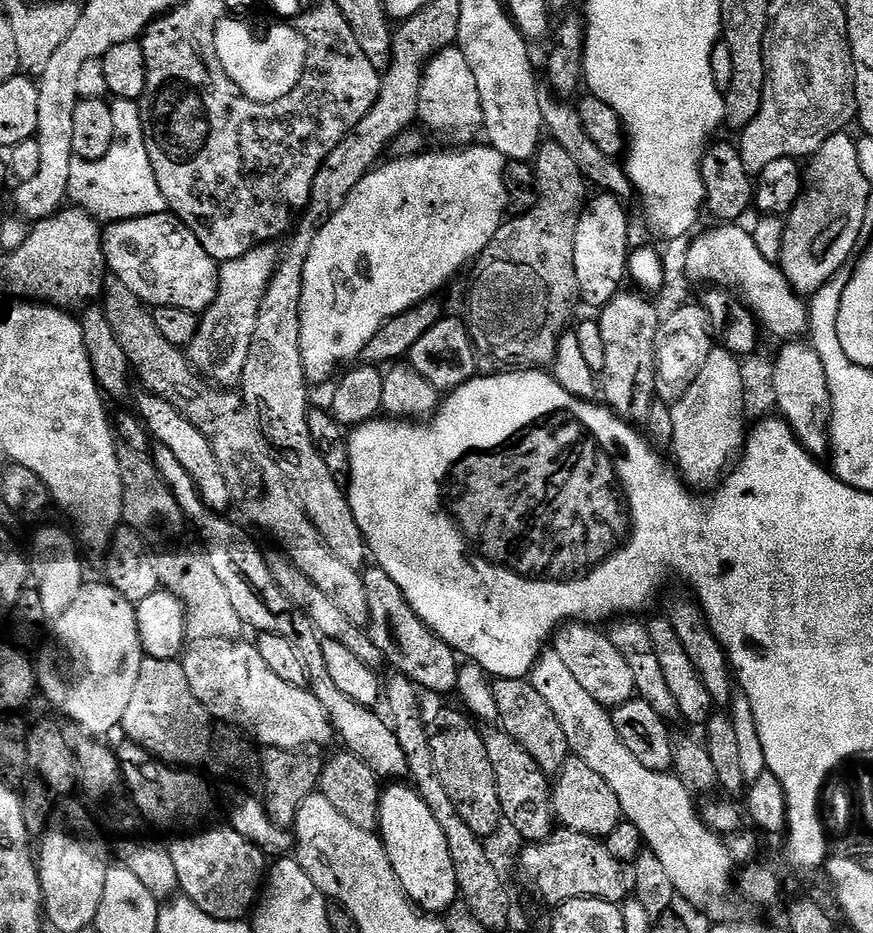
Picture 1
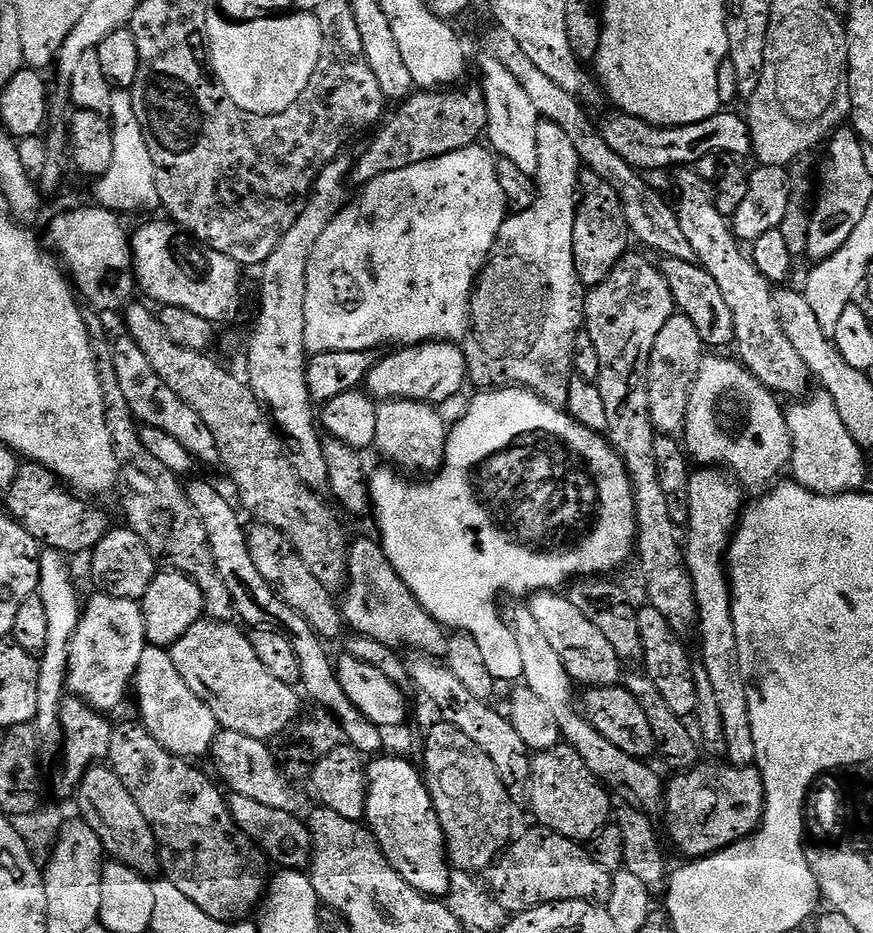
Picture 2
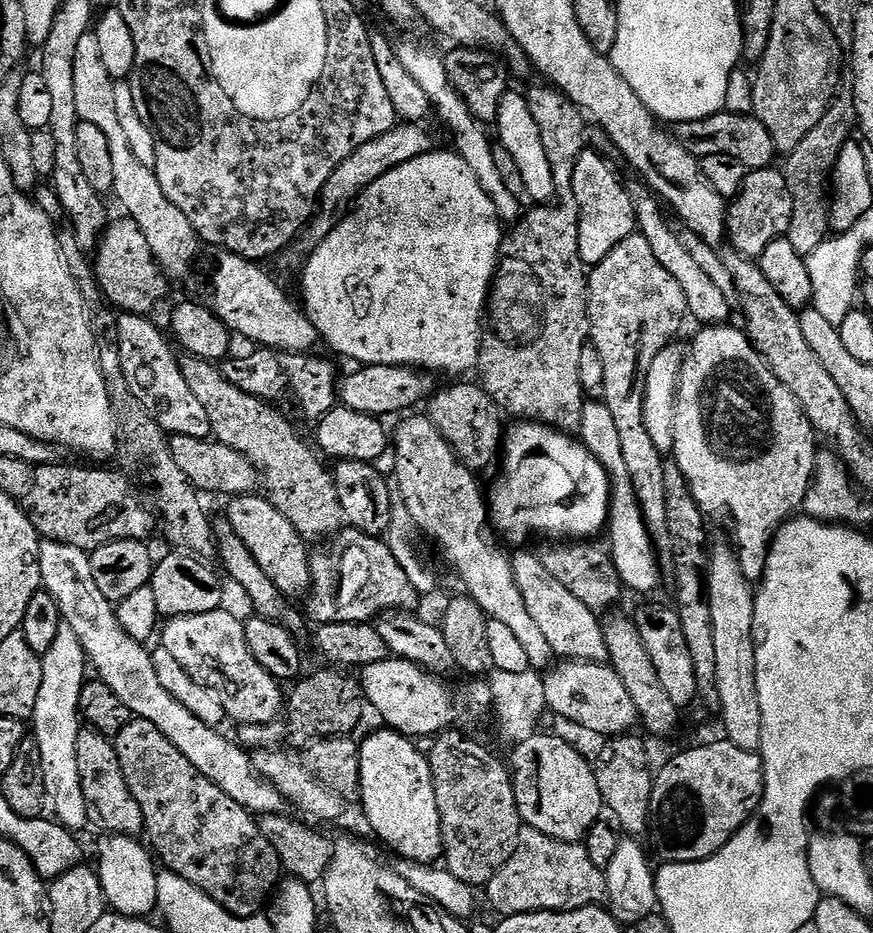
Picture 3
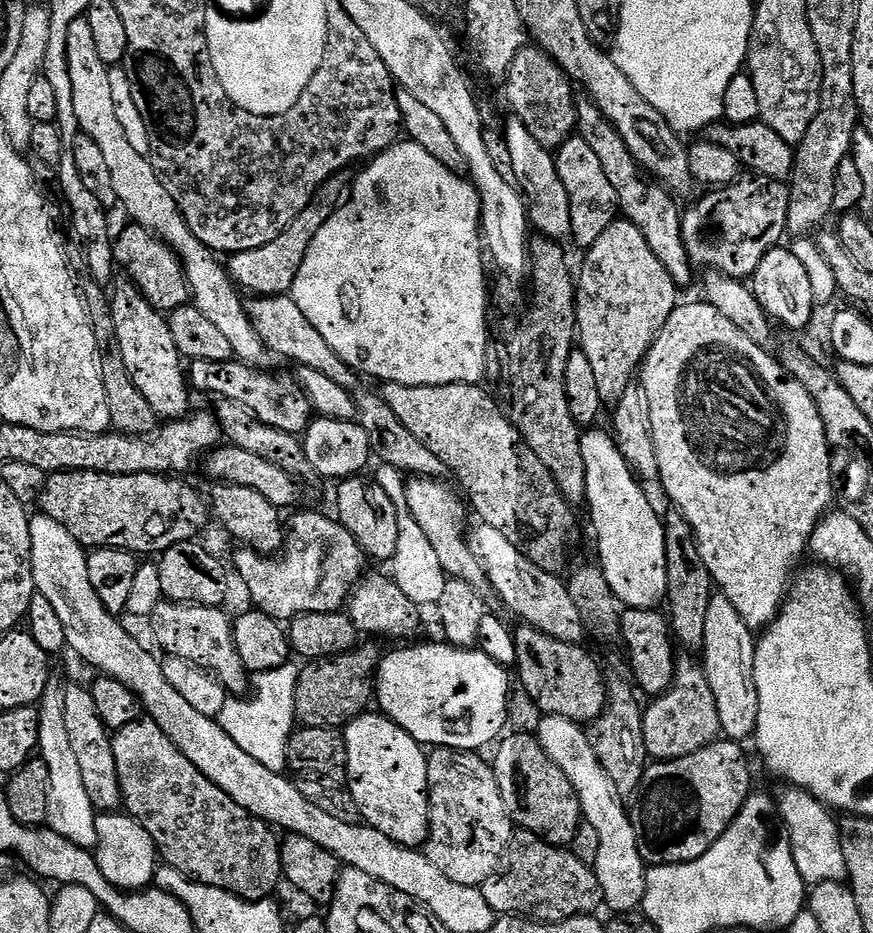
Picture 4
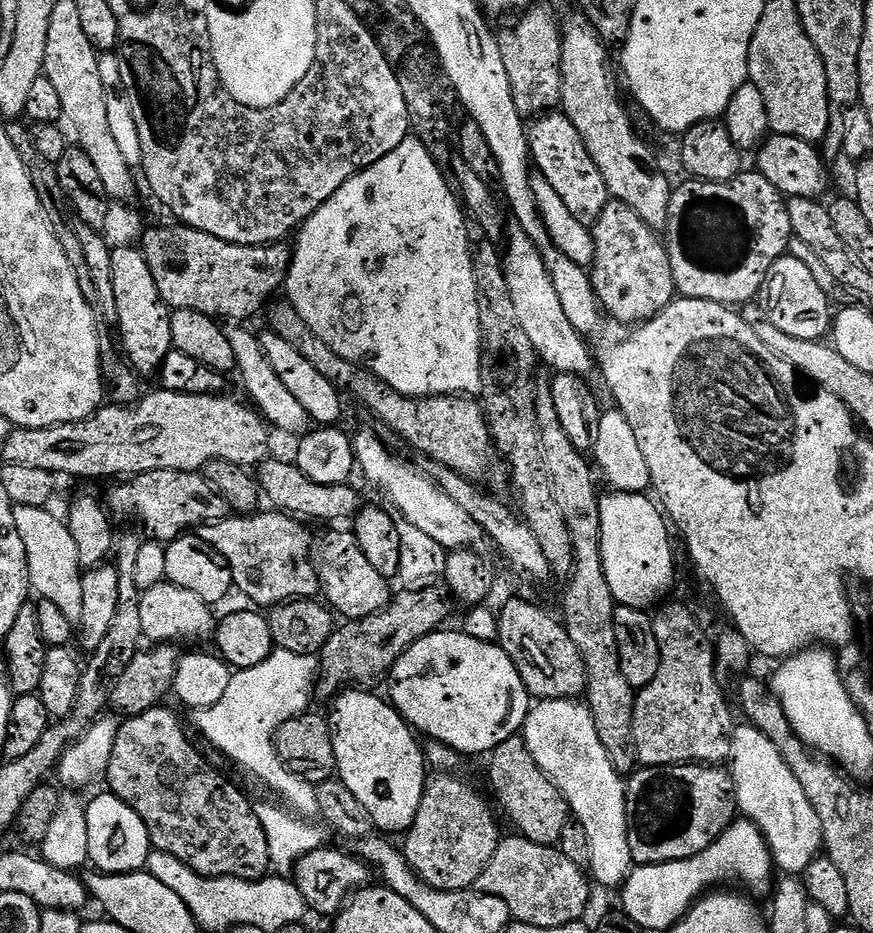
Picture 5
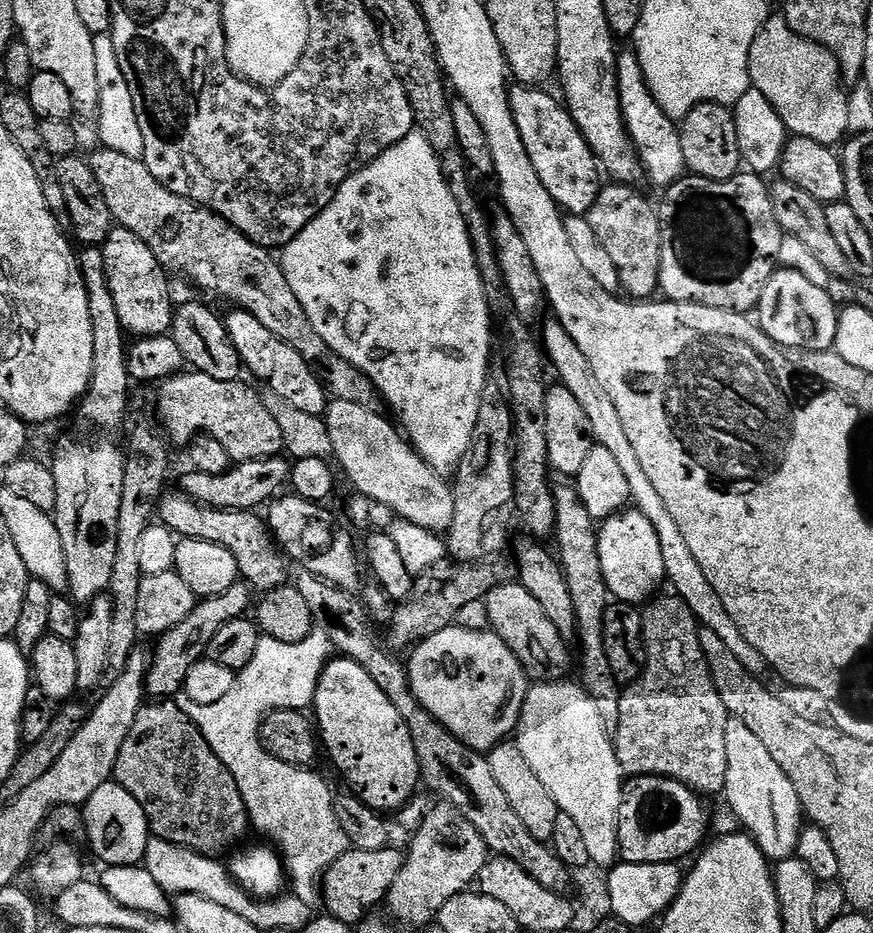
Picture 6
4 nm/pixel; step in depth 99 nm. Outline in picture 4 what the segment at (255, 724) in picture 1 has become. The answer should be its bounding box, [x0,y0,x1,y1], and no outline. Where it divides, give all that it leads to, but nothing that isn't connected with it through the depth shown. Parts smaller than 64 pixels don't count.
[150,602,250,697]

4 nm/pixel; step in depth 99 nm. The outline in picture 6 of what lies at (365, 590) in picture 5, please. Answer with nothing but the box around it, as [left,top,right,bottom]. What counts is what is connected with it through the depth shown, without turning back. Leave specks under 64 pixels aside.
[266,494,360,592]

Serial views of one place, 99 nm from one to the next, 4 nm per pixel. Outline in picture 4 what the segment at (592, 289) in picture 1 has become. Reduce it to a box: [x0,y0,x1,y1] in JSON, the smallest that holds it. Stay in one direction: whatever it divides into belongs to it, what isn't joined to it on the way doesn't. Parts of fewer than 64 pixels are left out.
[555,134,620,250]

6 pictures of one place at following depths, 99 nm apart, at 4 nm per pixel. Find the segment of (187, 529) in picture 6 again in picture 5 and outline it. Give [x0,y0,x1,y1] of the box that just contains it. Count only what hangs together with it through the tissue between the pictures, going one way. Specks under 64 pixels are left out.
[198,510,321,610]

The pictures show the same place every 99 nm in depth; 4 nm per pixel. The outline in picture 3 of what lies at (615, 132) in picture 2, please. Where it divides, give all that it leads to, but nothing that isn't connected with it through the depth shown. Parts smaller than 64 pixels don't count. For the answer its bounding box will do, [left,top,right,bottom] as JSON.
[670,112,778,170]

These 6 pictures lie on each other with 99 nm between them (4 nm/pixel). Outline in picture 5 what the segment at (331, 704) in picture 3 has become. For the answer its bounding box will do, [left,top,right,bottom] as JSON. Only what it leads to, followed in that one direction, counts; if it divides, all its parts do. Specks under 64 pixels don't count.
[315,582,454,698]

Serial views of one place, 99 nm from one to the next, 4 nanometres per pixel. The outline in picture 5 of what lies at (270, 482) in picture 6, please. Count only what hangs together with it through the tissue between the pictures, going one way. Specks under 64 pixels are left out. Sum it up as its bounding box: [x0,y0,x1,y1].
[106,470,233,542]

